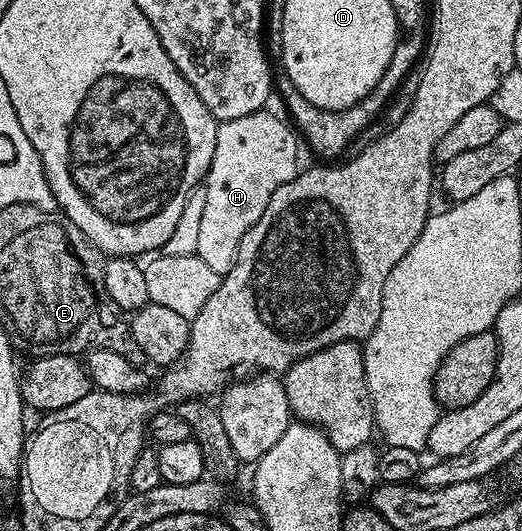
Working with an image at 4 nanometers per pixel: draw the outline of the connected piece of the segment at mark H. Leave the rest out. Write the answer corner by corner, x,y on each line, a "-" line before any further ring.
266,109
220,122
217,126
215,154
203,182
207,198
202,222
199,223
196,255
210,269
224,276
237,262
243,235
263,215
271,195
297,175
293,137
279,121
269,117

